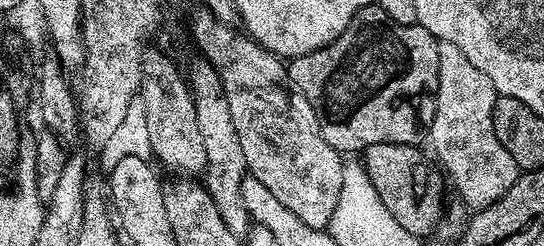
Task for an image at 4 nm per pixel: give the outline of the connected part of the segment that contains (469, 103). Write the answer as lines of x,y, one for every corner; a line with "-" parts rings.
439,41
438,54
440,75
436,111
428,130
428,138
434,148
436,161
438,156
437,164
449,180
450,177
454,180
465,208
477,211
496,203
496,199
500,199
500,195
504,195
504,191
516,183
520,170
516,159
504,151
504,143
496,139
492,111
499,94
494,92
492,83
488,83
488,75
477,69
464,56
464,51
460,51
460,47
455,47
453,43

